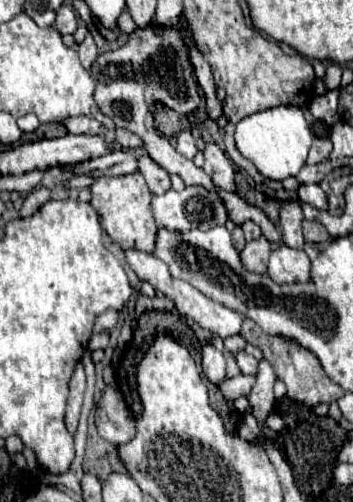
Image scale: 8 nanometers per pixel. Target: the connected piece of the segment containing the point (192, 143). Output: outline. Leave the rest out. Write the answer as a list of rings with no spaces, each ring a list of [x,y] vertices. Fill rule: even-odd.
[[[188,130],[182,132],[182,134],[178,136],[176,150],[178,150],[182,156],[186,156],[188,160],[192,160],[192,158],[196,156],[196,152],[198,152],[198,148],[196,148],[196,140],[194,140],[194,134],[188,132]]]

